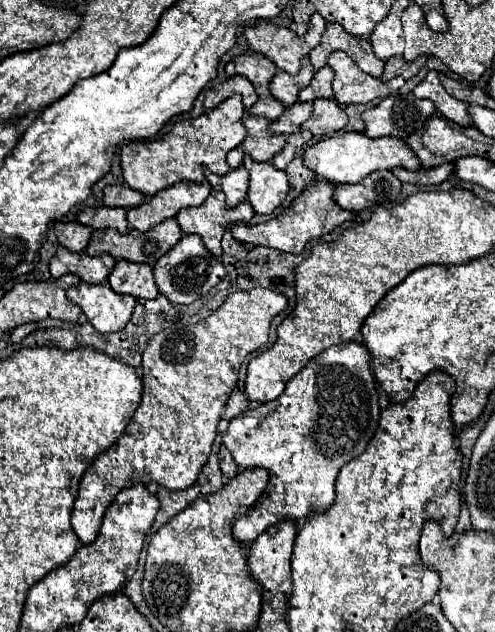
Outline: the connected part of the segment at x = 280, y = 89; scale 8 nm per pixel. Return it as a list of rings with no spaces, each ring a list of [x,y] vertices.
[[[308,58],[302,60],[302,68],[296,76],[278,70],[276,76],[270,82],[270,92],[288,108],[298,100],[298,92],[310,84],[314,78],[314,66],[310,64]]]

